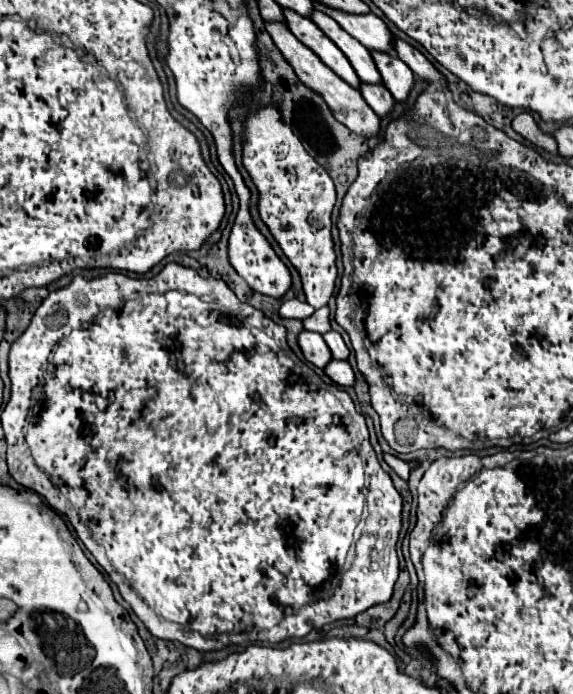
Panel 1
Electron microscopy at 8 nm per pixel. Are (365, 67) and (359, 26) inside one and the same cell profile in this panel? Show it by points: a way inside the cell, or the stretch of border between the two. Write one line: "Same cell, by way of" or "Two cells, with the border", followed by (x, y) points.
Two cells, with the border (317, 10), (331, 15), (342, 26), (342, 29), (345, 29), (354, 39), (360, 41), (362, 45), (365, 45), (371, 51)

